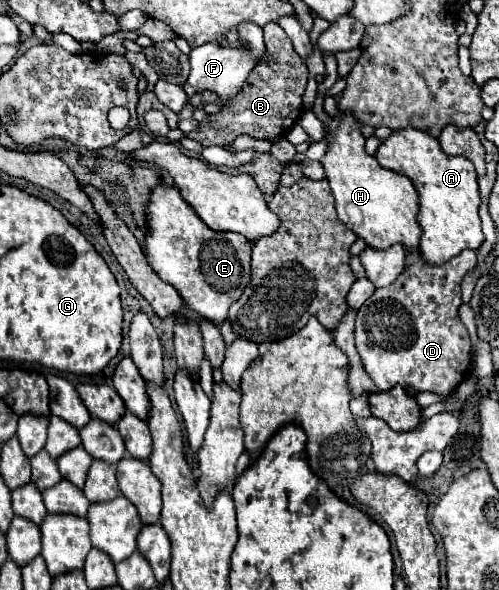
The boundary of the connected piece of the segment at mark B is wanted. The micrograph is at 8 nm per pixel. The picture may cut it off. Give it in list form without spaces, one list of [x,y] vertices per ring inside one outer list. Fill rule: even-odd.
[[[268,23],[264,27],[264,41],[266,41],[266,51],[274,55],[274,63],[270,65],[258,63],[248,75],[242,91],[238,93],[238,99],[226,103],[226,107],[220,113],[210,115],[208,123],[200,123],[200,131],[188,135],[190,139],[202,143],[202,147],[210,147],[210,145],[224,147],[242,133],[252,135],[256,139],[272,141],[274,137],[288,133],[298,123],[302,115],[302,93],[308,81],[308,67],[294,53],[288,35],[282,31],[278,23]]]

